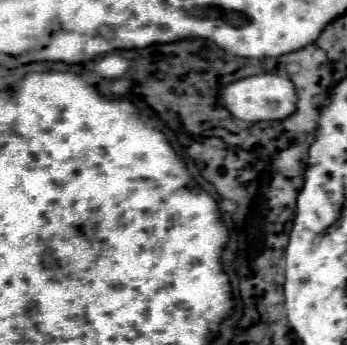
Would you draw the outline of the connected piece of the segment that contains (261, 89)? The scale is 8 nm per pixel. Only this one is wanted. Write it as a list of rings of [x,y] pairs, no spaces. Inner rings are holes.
[[[258,74],[248,76],[238,82],[232,82],[220,90],[220,104],[230,110],[230,114],[244,122],[262,122],[262,120],[286,120],[296,112],[298,96],[296,88],[288,78],[276,74]]]

